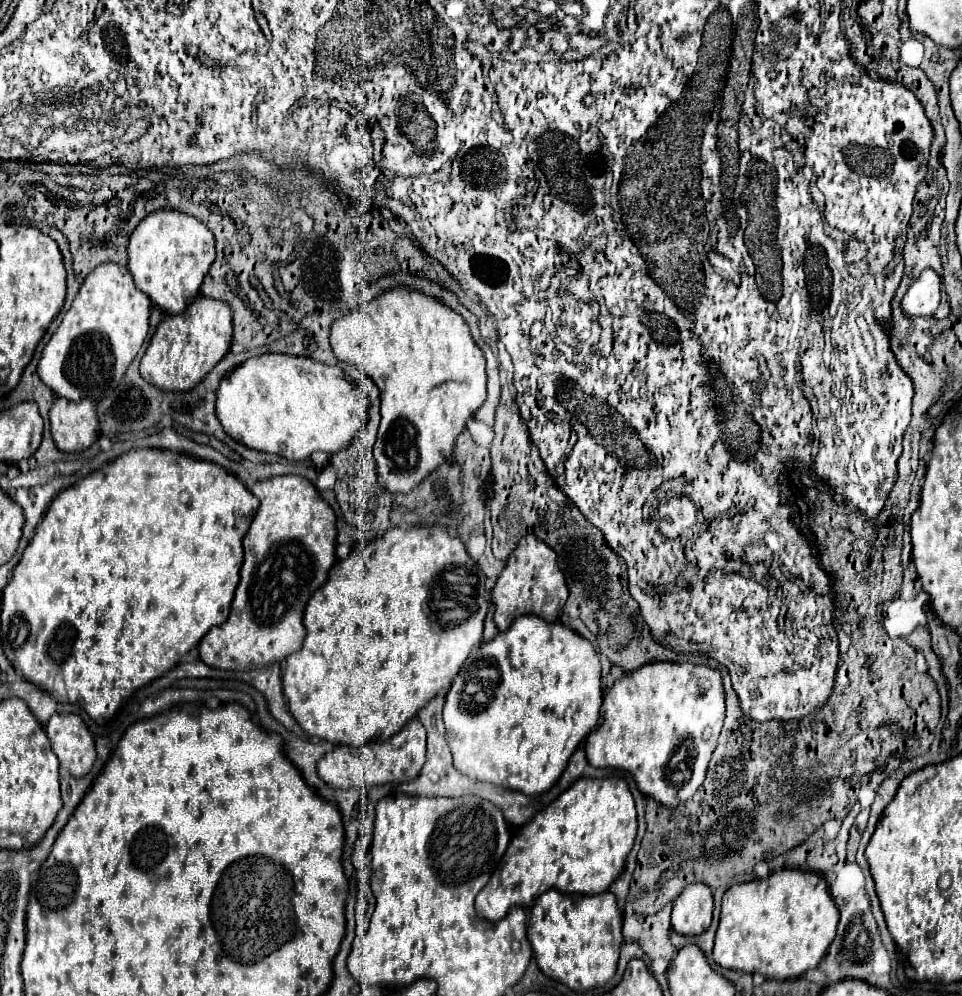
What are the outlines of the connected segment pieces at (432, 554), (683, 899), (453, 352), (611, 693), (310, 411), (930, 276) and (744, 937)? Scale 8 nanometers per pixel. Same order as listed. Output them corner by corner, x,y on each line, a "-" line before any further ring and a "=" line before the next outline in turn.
414,526
408,530
402,528
392,528
388,530
382,538
376,538
371,542
366,542
362,547
356,547
350,552
346,560
340,560
332,566
328,574
328,582
312,594
306,612
304,612
304,626
306,626
306,638
302,644
300,652
294,652
286,658
286,670
282,676
282,686
284,686
284,696
288,708
292,708
292,716
296,722
312,736
318,736
322,740
330,740
336,744
345,744
360,747
369,742
382,742
396,732
402,730
402,726
412,720
426,702
430,702
438,690
448,688
456,674
460,672
462,664
470,656
470,652
480,644
482,638
482,628
484,628
484,618
488,612
488,602
486,602
486,588
484,588
484,574
480,572
478,564
468,556
464,544
460,538
450,536
446,528
440,530
440,526
=
690,884
674,900
672,930
684,936
702,934
712,922
712,890
706,884
=
406,286
384,292
332,324
330,344
340,358
362,370
380,390
382,422
374,444
376,474
390,494
408,494
452,456
456,438
486,400
486,358
470,336
470,328
452,308
=
656,662
656,666
642,666
632,674
624,674
604,694
602,722
600,728
586,738
586,758
596,768
618,768
630,772
642,794
652,796
662,806
676,808
702,786
722,722
724,686
720,672
708,666
=
270,352
248,358
220,382
216,392
216,416
222,428
248,448
286,456
290,460
306,460
318,450
328,454
344,450
368,422
368,398
356,392
354,382
338,366
328,366
308,356
=
924,270
902,298
902,314
906,318
932,316
940,304
942,280
934,270
=
810,870
772,872
764,880
736,884
728,888
728,892
724,894
720,924
714,942
714,960
722,968
740,970
746,974
760,972
776,980
798,978
800,974
806,974
810,968
818,966
818,962
826,954
836,934
836,920
838,920
836,904
828,892
828,884
820,874

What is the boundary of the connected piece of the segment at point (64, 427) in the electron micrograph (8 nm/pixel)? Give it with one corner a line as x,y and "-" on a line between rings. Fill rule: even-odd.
56,398
54,406
50,408
50,432
52,432
54,444
58,446
58,450
62,452
86,450
98,438
98,414
96,414
94,404
88,398
82,398
80,402

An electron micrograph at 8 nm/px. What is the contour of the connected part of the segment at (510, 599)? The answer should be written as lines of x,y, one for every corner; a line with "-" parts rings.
528,534
518,542
496,586
492,588
492,602
496,606
494,622
498,630
508,630
512,622
524,614
538,614
544,620
556,620
566,598
568,598
568,588
564,582
564,574
558,568
554,550
534,534

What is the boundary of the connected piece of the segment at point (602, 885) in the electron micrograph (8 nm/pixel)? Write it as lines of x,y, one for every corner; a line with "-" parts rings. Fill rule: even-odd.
580,778
510,840
496,874
476,896
476,912
484,920
498,922
512,906
530,908
546,890
564,894
608,890
624,870
636,840
636,828
634,798
624,780

